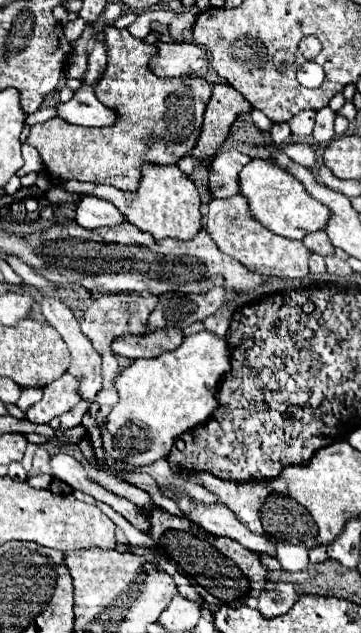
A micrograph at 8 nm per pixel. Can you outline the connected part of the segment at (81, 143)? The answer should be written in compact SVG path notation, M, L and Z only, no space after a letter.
M106 26L106 44L108 44L108 66L100 82L94 84L94 92L98 100L116 112L116 126L108 128L84 128L84 126L70 126L68 122L58 117L36 124L30 128L26 138L32 144L44 162L46 172L60 182L80 180L92 184L110 184L120 190L138 190L138 178L142 178L142 162L158 162L162 164L178 164L180 158L188 156L194 144L198 142L198 134L202 130L202 118L206 104L210 102L210 84L204 78L158 78L148 68L150 58L156 54L152 44L146 44L128 30L118 30L114 26Z

